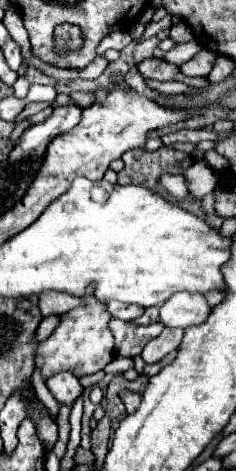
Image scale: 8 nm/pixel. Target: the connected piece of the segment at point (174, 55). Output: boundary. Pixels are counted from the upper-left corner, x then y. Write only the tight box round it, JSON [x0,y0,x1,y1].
[162,40,201,66]

